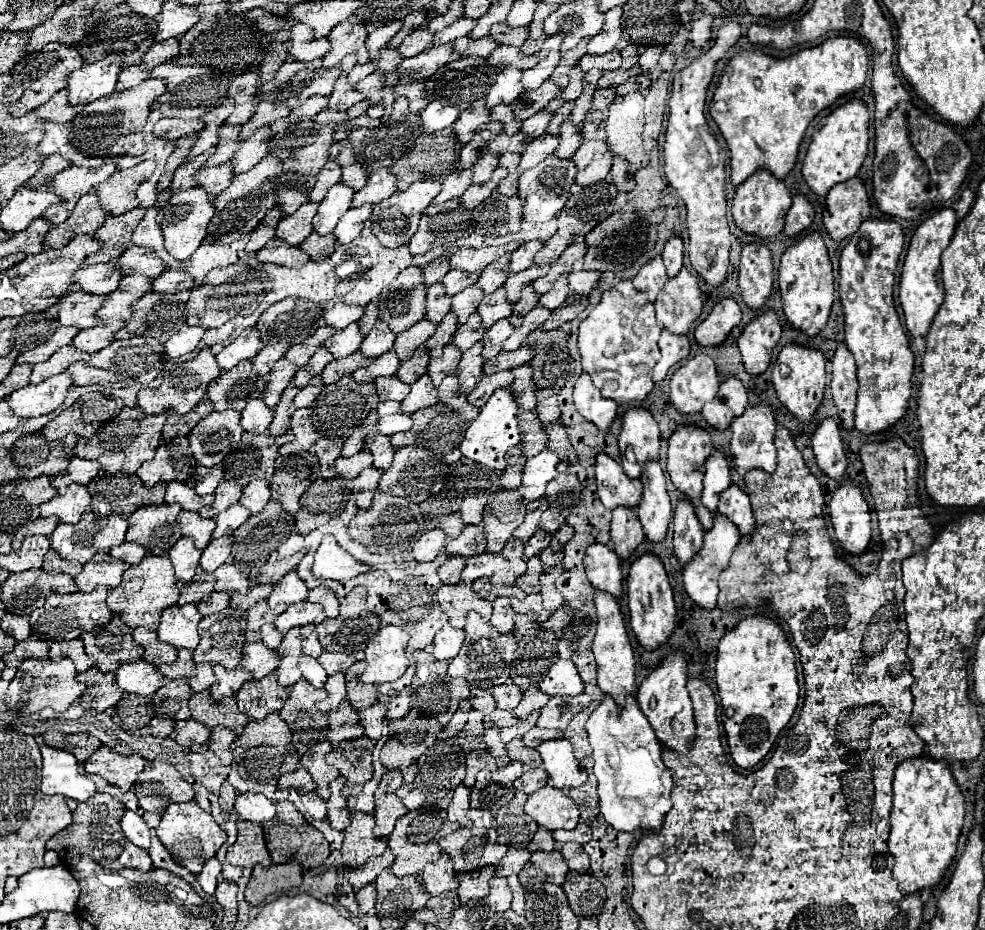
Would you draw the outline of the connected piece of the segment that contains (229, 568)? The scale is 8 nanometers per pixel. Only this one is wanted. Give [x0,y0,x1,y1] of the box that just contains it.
[213,563,250,595]

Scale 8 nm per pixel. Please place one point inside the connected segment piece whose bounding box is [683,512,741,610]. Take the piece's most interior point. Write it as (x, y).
(700, 579)

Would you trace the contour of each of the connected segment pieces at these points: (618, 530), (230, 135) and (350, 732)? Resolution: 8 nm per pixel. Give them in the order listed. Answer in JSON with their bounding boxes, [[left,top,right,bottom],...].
[[611,508,645,560],[207,126,241,166],[327,698,364,744]]

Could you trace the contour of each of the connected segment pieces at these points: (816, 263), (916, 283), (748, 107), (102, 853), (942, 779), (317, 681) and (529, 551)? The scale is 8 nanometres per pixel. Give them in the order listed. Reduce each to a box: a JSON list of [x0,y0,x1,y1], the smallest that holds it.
[[779,232,833,336],[899,208,957,336],[709,38,869,184],[47,794,153,870],[887,756,965,894],[299,654,327,688],[525,530,551,560]]

